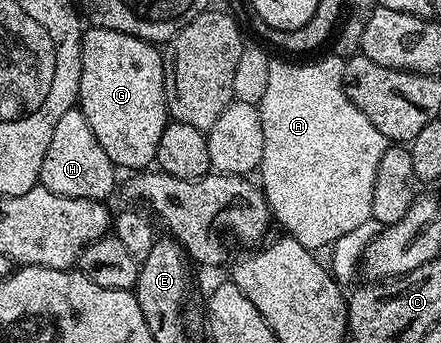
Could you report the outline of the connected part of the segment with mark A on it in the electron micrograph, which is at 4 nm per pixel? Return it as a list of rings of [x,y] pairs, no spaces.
[[[332,53],[326,54],[326,59],[317,59],[314,63],[284,63],[283,60],[274,58],[271,62],[271,74],[269,74],[267,80],[267,90],[263,93],[263,101],[259,104],[259,110],[261,113],[261,120],[263,121],[263,161],[261,162],[259,168],[259,178],[260,186],[265,192],[265,200],[269,202],[269,210],[271,212],[272,218],[275,220],[276,226],[277,223],[282,227],[284,234],[290,239],[299,241],[299,245],[303,245],[307,250],[317,253],[320,252],[320,247],[324,249],[329,249],[332,247],[333,243],[339,240],[339,237],[346,236],[347,233],[350,233],[351,229],[358,228],[359,225],[372,220],[373,214],[371,213],[371,197],[373,196],[373,186],[375,185],[375,173],[379,173],[379,161],[383,161],[383,155],[385,150],[390,147],[390,140],[383,137],[383,133],[379,133],[379,129],[375,129],[375,125],[371,125],[371,121],[367,121],[367,116],[364,113],[359,113],[359,109],[355,109],[355,105],[347,97],[345,92],[345,86],[343,85],[343,69],[345,68],[345,59],[338,57]]]

